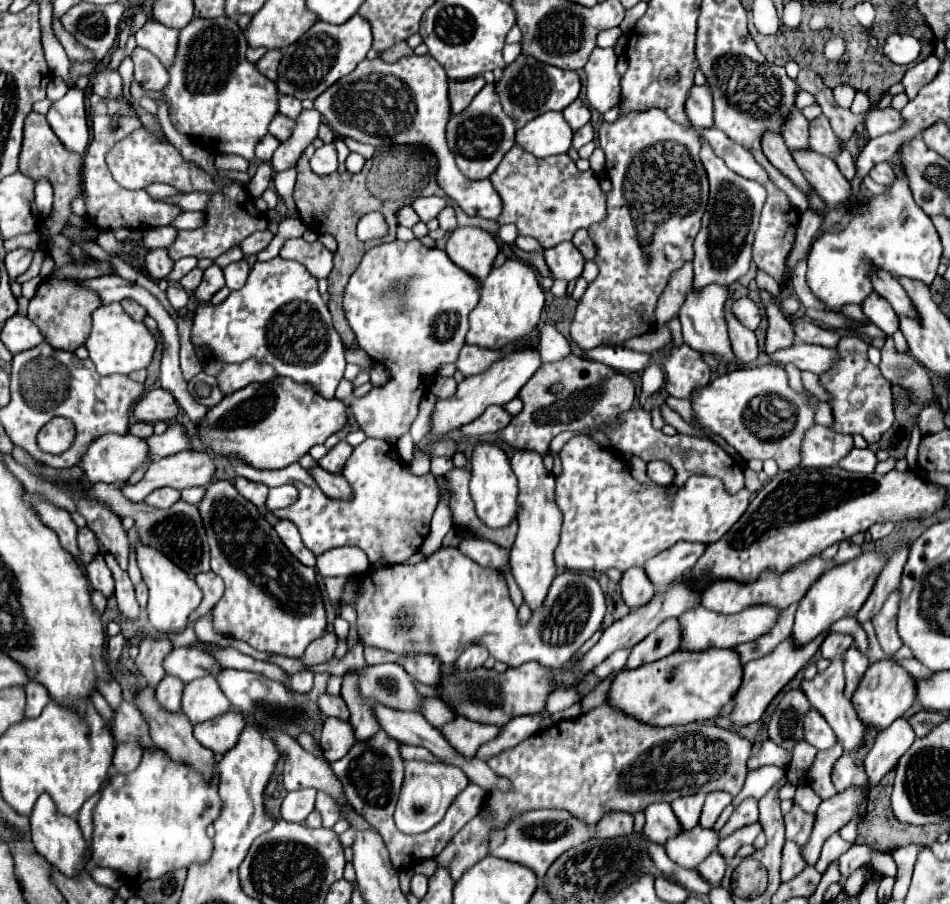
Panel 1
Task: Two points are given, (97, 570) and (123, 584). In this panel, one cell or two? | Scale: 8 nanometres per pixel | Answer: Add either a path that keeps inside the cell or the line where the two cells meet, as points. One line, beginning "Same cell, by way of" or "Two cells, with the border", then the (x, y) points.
Two cells, with the border (103, 553), (105, 562), (107, 563), (109, 570), (111, 570), (112, 572), (115, 587), (114, 596)

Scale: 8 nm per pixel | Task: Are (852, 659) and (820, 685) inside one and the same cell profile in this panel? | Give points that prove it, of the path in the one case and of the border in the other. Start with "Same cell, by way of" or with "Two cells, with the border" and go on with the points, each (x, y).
Two cells, with the border (841, 658), (843, 661), (845, 677), (844, 693), (845, 696), (848, 699), (850, 699)

